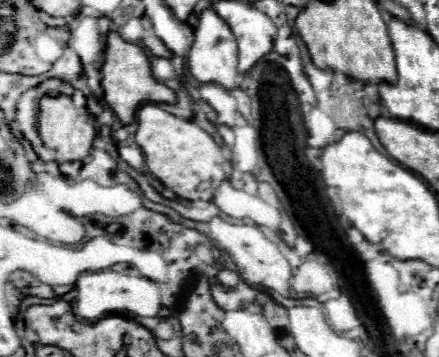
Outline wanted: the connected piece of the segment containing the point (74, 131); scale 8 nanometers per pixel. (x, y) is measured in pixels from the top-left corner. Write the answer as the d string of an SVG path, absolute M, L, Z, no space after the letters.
M44 95L40 99L40 115L38 115L38 131L46 147L56 151L56 161L66 163L66 161L80 161L84 159L90 149L92 141L98 135L98 123L96 117L86 109L86 107L74 107L72 99L68 95Z

